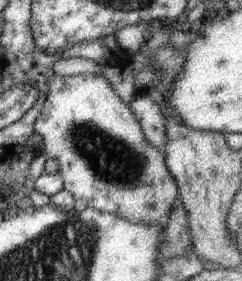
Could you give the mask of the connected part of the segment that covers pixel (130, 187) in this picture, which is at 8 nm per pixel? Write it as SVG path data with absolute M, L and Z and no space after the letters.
M54 73L46 77L45 84L44 105L40 116L34 121L34 129L43 141L39 153L58 161L66 191L72 193L76 200L85 199L91 208L124 216L131 222L154 224L165 231L167 217L178 204L178 184L165 164L160 148L145 139L138 118L112 88L108 78L103 73Z

